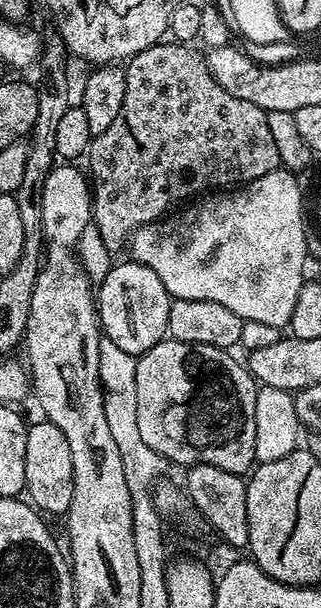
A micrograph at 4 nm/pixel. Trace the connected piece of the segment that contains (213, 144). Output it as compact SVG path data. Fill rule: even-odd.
M163 40L129 59L124 66L124 108L112 128L94 135L91 141L88 174L92 179L92 225L112 252L118 252L121 246L123 249L140 227L169 215L177 202L185 203L201 195L202 189L210 192L215 188L234 188L279 169L267 111L232 96L232 92L224 92L212 72L208 72L205 57L194 49L190 44Z

